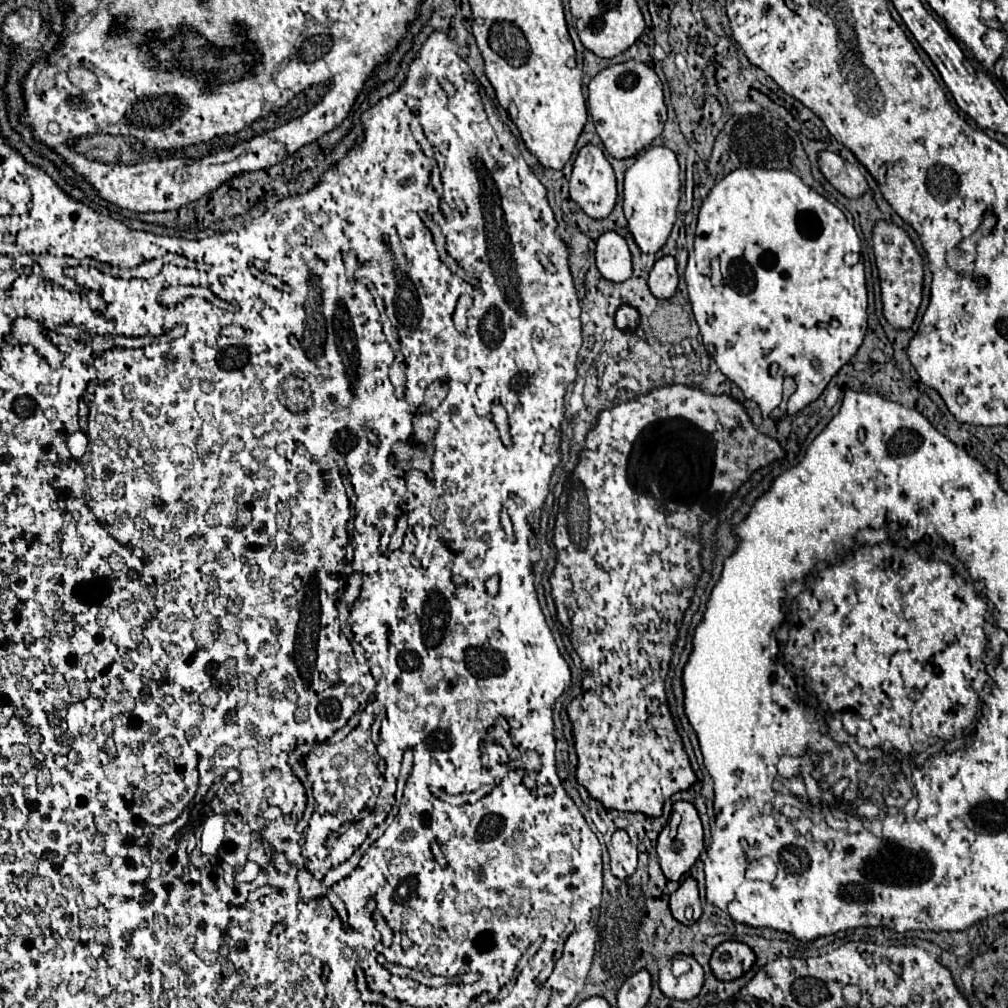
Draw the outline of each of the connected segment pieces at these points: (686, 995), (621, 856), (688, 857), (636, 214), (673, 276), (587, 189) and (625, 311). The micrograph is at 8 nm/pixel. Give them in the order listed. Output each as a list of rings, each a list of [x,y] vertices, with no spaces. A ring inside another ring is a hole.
[[[683,956],[683,958],[691,964],[689,972],[685,972],[683,976],[675,978],[669,970],[669,964],[659,970],[659,988],[667,998],[691,1000],[699,994],[699,990],[703,986],[703,968],[699,966],[699,962],[693,960],[691,956]]]
[[[615,830],[611,844],[609,844],[609,856],[611,856],[611,872],[617,878],[629,878],[637,868],[637,846],[631,844],[625,830]]]
[[[677,802],[673,804],[673,811],[681,814],[677,838],[671,840],[669,830],[663,828],[655,849],[665,878],[677,882],[695,864],[703,850],[703,828],[691,802]]]
[[[657,146],[649,148],[643,154],[637,156],[637,162],[625,172],[625,184],[623,184],[623,210],[627,218],[627,226],[645,254],[655,254],[663,248],[665,240],[671,234],[679,194],[681,194],[681,180],[679,180],[679,164],[675,158],[675,152]]]
[[[663,256],[649,272],[649,290],[655,298],[669,300],[677,290],[677,264],[673,256]]]
[[[587,144],[579,150],[569,180],[571,200],[591,218],[607,218],[617,200],[615,174],[601,148]]]
[[[623,304],[615,314],[615,324],[617,324],[617,328],[621,328],[625,332],[633,332],[639,324],[639,312],[633,306]]]

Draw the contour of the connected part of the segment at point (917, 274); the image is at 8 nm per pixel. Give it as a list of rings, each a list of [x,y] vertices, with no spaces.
[[[879,220],[873,228],[873,250],[875,250],[875,264],[879,268],[881,280],[881,298],[883,298],[883,316],[885,320],[897,330],[909,330],[917,316],[923,292],[923,258],[919,256],[915,244],[893,222]]]

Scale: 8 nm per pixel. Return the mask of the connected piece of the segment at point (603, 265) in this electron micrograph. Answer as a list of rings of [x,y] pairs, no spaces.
[[[605,232],[597,240],[595,260],[601,276],[611,282],[625,282],[631,276],[631,252],[617,232]]]

